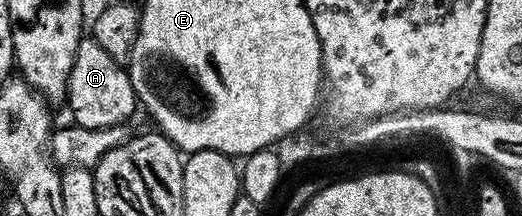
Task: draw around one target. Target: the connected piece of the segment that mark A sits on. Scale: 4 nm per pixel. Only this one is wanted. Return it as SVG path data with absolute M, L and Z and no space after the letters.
M93 38L79 41L79 49L73 62L73 70L67 83L66 107L71 107L71 116L80 128L112 128L127 124L130 116L137 112L135 91L126 67L115 60Z

